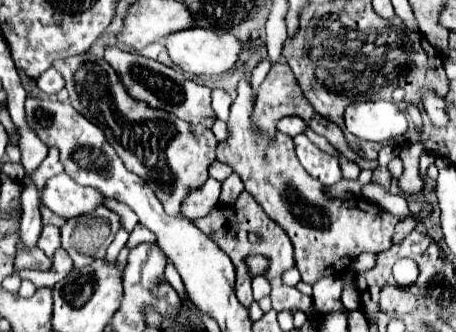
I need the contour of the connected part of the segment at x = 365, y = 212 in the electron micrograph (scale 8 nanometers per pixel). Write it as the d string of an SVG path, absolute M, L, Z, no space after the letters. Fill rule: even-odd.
M249 74L239 80L237 98L231 104L231 116L227 120L229 138L217 146L217 160L229 164L267 216L285 228L293 244L295 267L301 272L303 282L315 284L321 276L341 276L361 252L391 248L395 226L403 218L377 208L361 196L329 198L325 186L313 180L299 164L291 136L277 132L275 138L267 138L253 124L255 96L249 82Z

